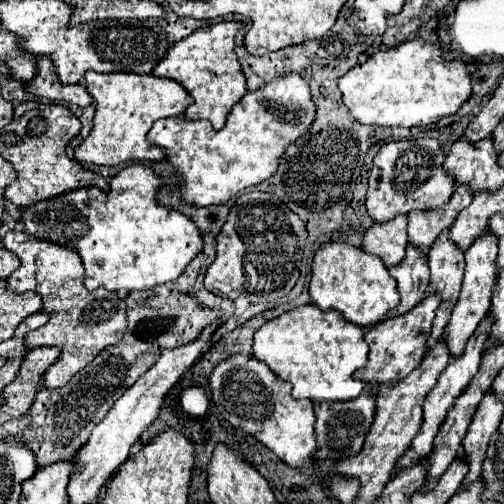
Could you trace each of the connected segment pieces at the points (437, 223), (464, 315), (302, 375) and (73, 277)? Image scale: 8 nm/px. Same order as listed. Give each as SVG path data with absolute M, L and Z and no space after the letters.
M458 185L452 199L432 211L416 211L408 215L408 243L424 253L434 245L436 237L452 227L456 215L472 203L472 191L466 185Z
M486 231L482 237L478 237L470 245L470 249L464 255L466 255L466 273L464 273L462 291L460 291L460 297L458 297L454 309L452 309L452 317L450 317L450 321L444 329L444 335L442 335L442 339L444 339L452 357L460 357L464 353L464 347L466 347L468 339L478 329L480 321L486 317L486 313L490 309L492 287L496 283L496 255L498 255L496 237Z
M300 305L266 321L254 335L254 355L264 361L280 379L292 383L292 397L310 401L350 401L364 391L364 383L354 379L354 371L362 369L368 359L369 347L364 340L364 329L348 323L342 313L320 311L316 305Z
M10 231L4 237L4 247L20 257L20 267L8 277L8 289L24 291L32 289L42 295L44 311L50 313L50 321L26 335L28 349L40 345L60 345L62 357L46 371L44 385L48 389L66 385L78 371L88 365L96 353L108 345L116 345L124 335L126 305L122 293L110 293L106 289L88 291L84 287L84 265L74 249L52 245L52 241L36 241L22 231Z

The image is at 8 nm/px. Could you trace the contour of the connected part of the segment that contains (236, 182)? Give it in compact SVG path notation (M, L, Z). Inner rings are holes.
M290 73L266 83L262 89L246 93L232 109L226 125L216 131L210 121L188 121L184 117L160 119L148 133L148 141L166 151L166 159L184 177L182 197L198 207L226 203L246 187L270 179L286 147L302 137L316 119L310 85L300 75Z

